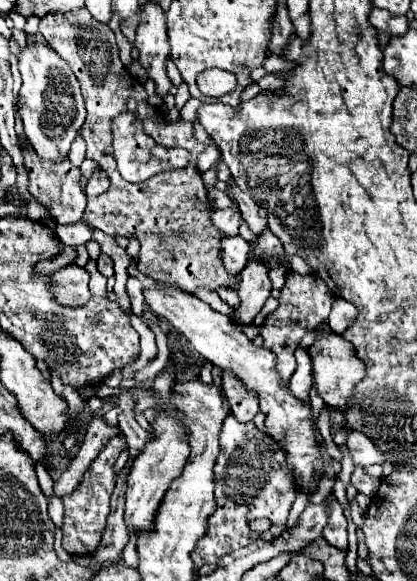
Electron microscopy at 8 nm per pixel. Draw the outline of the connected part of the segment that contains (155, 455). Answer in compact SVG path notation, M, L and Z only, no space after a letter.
M158 410L158 418L152 424L152 428L158 436L142 450L142 454L134 462L132 472L128 476L128 488L126 488L124 522L126 522L126 528L136 536L138 536L138 532L146 532L154 526L158 504L162 502L162 496L170 488L172 480L182 474L182 468L190 454L190 446L184 440L184 436L186 436L184 426L172 418L166 418L166 414L162 410Z

